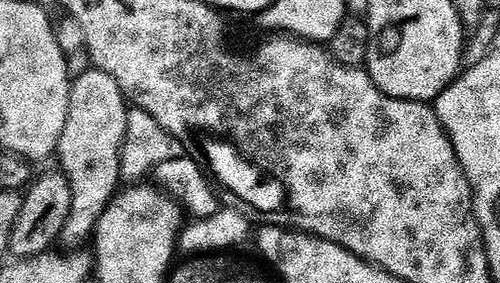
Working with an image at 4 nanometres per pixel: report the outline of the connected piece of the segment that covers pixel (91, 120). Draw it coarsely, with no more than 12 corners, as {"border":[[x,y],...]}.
{"border":[[110,73],[71,80],[56,146],[72,200],[63,242],[117,194],[130,104]]}

